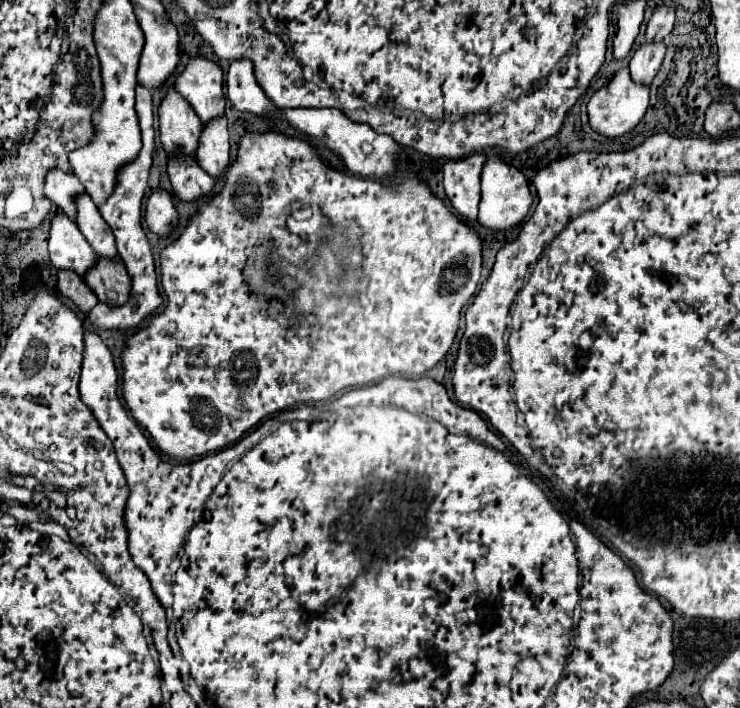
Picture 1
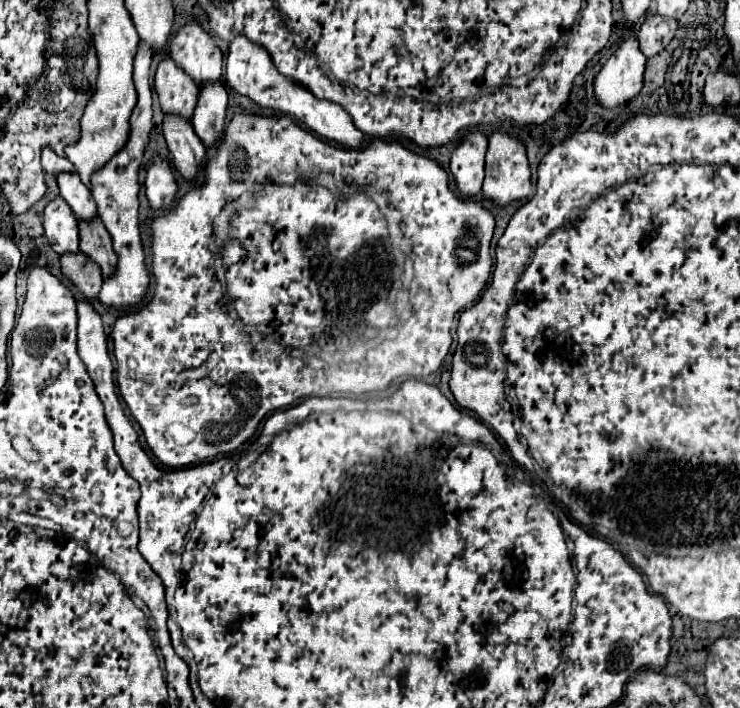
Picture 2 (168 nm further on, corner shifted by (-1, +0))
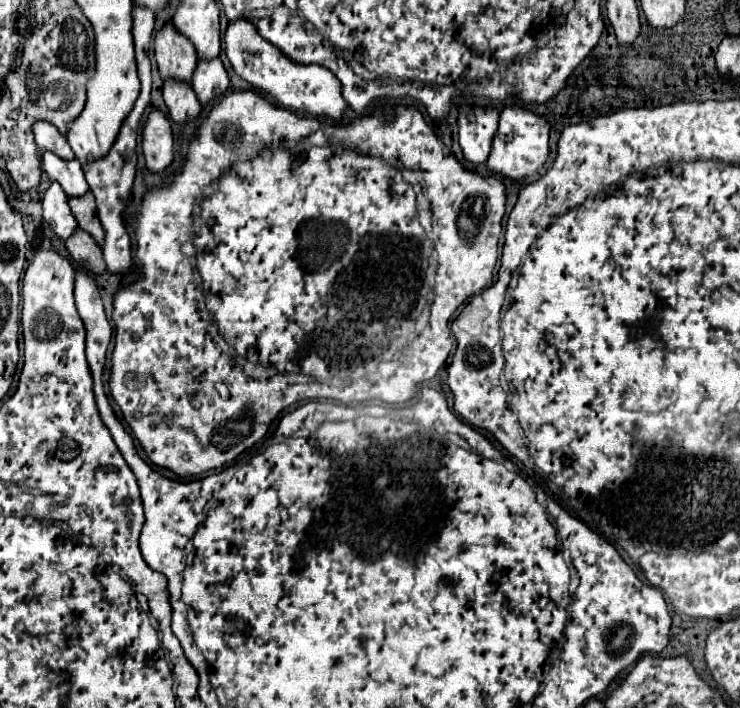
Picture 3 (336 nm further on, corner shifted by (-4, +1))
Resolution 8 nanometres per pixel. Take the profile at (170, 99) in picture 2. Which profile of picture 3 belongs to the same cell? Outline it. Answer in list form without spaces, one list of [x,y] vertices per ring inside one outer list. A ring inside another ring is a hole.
[[[166,24],[154,40],[154,56],[158,62],[160,78],[162,80],[178,80],[178,82],[192,82],[196,70],[196,52],[192,52],[192,44],[178,36],[172,24]]]

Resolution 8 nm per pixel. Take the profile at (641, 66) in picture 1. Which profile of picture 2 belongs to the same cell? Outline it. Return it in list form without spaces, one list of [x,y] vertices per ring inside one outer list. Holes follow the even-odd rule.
[[[647,13],[639,29],[639,45],[645,57],[651,57],[665,49],[677,31],[677,21],[661,17],[657,13]]]

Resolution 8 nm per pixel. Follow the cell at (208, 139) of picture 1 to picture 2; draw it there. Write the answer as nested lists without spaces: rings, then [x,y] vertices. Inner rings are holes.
[[[215,81],[213,85],[205,85],[205,89],[199,89],[197,109],[191,121],[195,125],[197,135],[207,147],[213,147],[223,133],[225,107],[227,107],[227,91],[221,81]]]

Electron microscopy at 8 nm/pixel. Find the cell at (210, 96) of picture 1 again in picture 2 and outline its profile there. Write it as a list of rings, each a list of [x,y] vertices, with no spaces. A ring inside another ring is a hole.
[[[189,23],[179,29],[169,43],[171,59],[193,77],[197,85],[205,81],[217,81],[221,77],[223,53],[217,41],[201,29],[197,23]]]

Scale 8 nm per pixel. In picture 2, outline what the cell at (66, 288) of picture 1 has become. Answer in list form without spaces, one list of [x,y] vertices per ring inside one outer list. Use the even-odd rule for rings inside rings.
[[[65,253],[61,257],[61,271],[87,299],[97,297],[103,283],[101,267],[95,261],[89,261],[85,253]]]

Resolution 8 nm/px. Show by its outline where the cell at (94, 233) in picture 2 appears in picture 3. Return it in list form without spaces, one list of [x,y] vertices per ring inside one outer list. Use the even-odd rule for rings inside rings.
[[[92,192],[82,198],[70,198],[70,208],[74,218],[78,220],[78,228],[86,230],[100,246],[104,246],[104,228],[100,224],[100,218],[96,216],[96,204]]]

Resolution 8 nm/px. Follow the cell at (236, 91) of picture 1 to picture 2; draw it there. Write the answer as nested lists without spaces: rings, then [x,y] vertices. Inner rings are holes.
[[[237,35],[229,43],[225,75],[227,75],[227,83],[233,91],[253,99],[261,107],[269,107],[273,111],[297,117],[301,123],[305,123],[317,135],[321,135],[329,141],[333,139],[343,147],[359,147],[361,145],[363,133],[353,125],[353,119],[349,117],[349,113],[345,109],[341,109],[341,105],[325,101],[325,99],[317,99],[315,95],[311,95],[311,91],[307,87],[301,87],[301,85],[297,85],[297,81],[291,81],[289,77],[281,75],[275,69],[269,51],[265,51],[265,47],[249,41],[245,35]]]

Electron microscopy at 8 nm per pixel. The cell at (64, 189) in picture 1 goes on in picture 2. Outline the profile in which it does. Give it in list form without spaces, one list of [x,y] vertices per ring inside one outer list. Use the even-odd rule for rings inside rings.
[[[45,147],[41,151],[41,167],[43,167],[43,171],[47,171],[51,175],[57,175],[57,173],[63,173],[63,171],[67,171],[67,173],[73,173],[75,171],[73,169],[73,163],[69,163],[67,157],[59,157],[49,147]]]

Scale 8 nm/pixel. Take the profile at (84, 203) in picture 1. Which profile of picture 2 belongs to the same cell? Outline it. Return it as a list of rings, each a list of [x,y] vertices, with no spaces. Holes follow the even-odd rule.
[[[61,173],[55,179],[59,185],[61,197],[67,201],[67,205],[73,209],[79,221],[89,221],[97,215],[91,191],[85,185],[81,185],[81,179],[77,177],[77,173]]]

